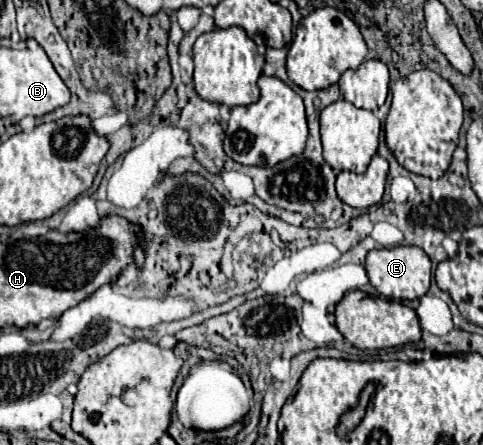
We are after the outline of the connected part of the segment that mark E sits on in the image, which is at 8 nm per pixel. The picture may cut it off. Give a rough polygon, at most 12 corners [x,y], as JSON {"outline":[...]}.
{"outline":[[416,246],[368,252],[378,294],[422,298],[432,262]]}

